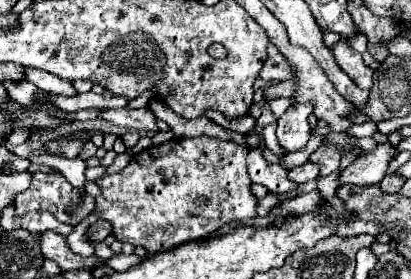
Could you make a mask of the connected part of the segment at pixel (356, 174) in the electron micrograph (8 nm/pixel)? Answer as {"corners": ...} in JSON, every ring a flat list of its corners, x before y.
{"corners":[[379,144,373,152,367,152,359,160,355,160,351,166,345,168,345,172,339,174,339,184,355,184,355,186,371,186,379,184,381,178,387,174,387,166,393,156,391,144]]}

